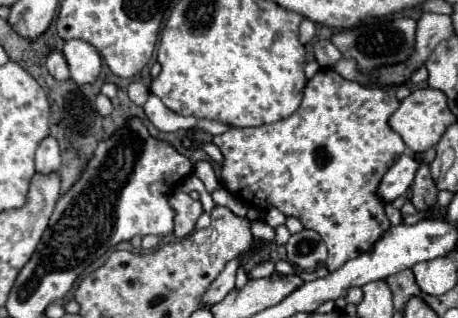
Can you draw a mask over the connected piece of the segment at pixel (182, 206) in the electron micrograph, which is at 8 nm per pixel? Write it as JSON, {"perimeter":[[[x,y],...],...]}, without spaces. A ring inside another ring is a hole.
{"perimeter":[[[179,190],[170,194],[170,205],[174,207],[176,211],[176,217],[174,217],[174,235],[178,239],[190,235],[194,231],[194,225],[198,221],[198,217],[202,215],[202,203],[200,201],[194,201],[190,195],[181,193]]]}

